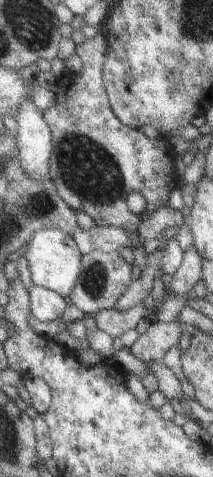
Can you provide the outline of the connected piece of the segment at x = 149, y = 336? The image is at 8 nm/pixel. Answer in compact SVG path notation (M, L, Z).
M178 319L170 322L154 321L150 323L148 330L140 334L138 340L129 347L130 352L138 360L162 361L166 352L172 346L178 345L186 329L190 329L192 333L196 330Z

